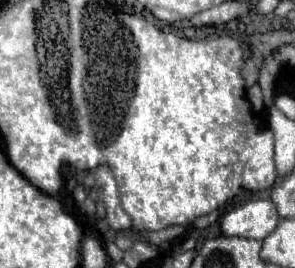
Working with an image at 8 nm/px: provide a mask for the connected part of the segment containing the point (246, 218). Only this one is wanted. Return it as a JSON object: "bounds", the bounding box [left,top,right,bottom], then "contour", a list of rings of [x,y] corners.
{"bounds":[221,200,279,240],"contour":[[[249,200],[221,216],[221,228],[225,236],[245,236],[263,240],[275,230],[279,214],[269,200]]]}

